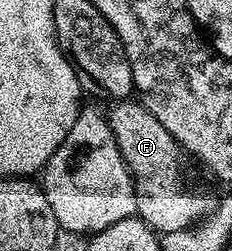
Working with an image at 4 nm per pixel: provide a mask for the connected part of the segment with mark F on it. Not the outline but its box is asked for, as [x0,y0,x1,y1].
[108,99,208,235]

